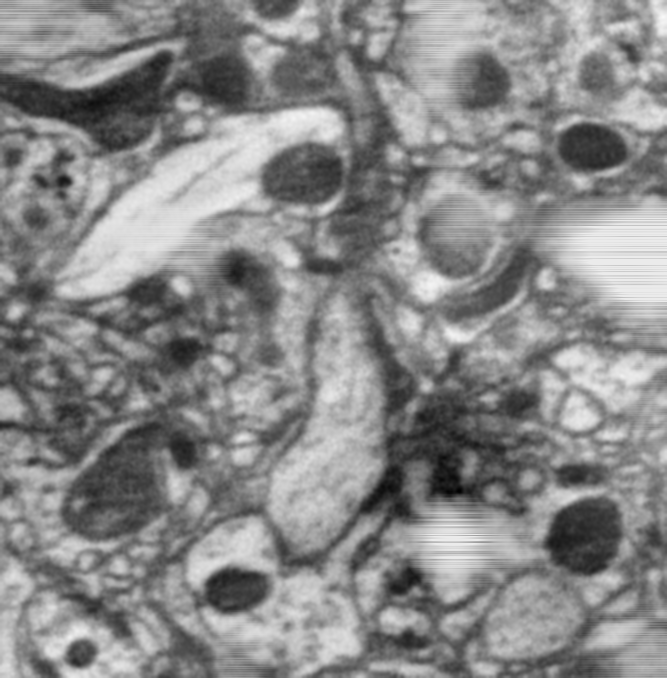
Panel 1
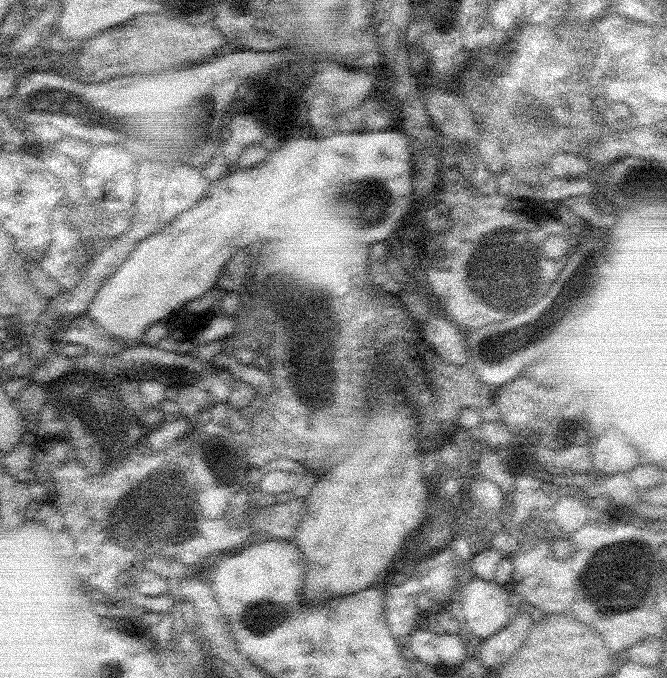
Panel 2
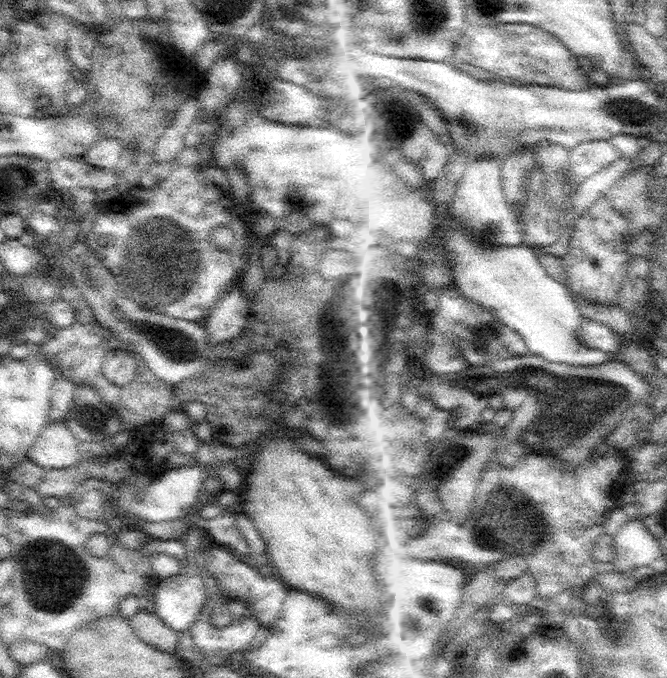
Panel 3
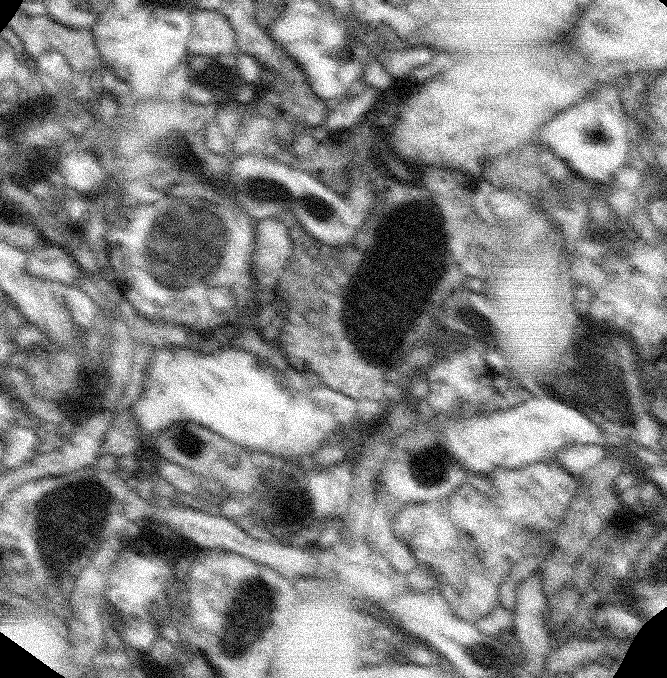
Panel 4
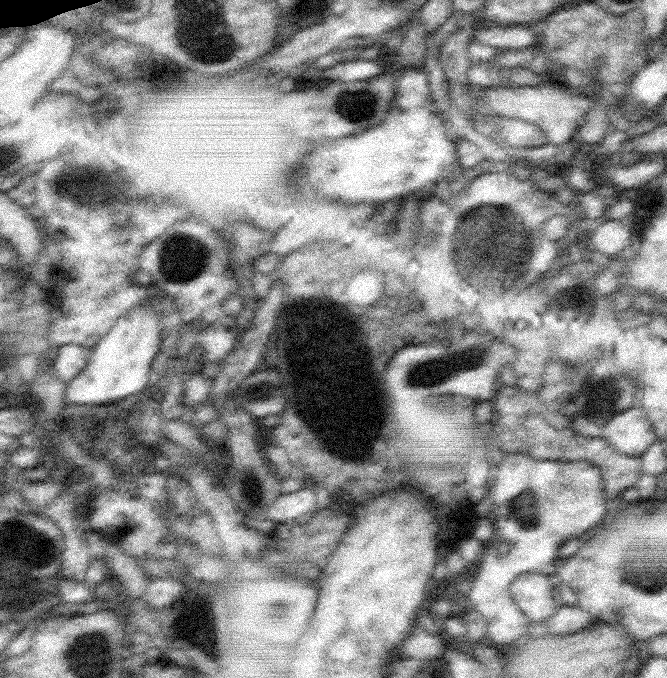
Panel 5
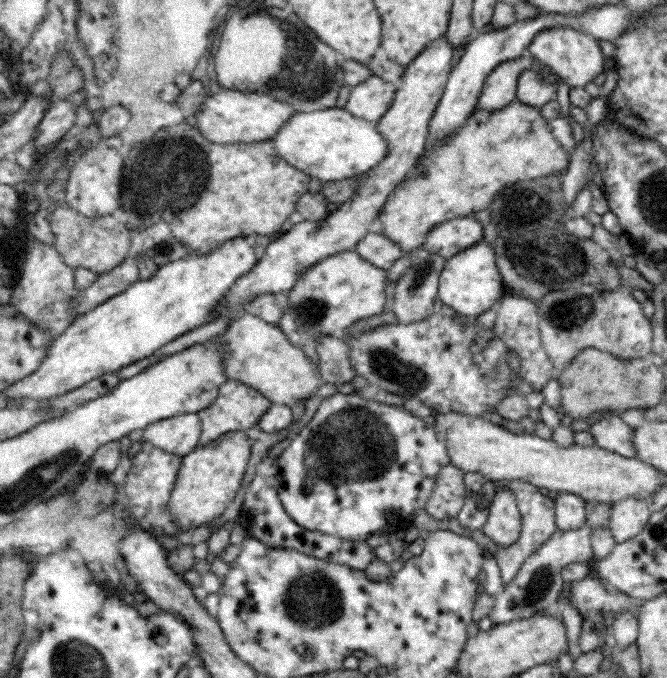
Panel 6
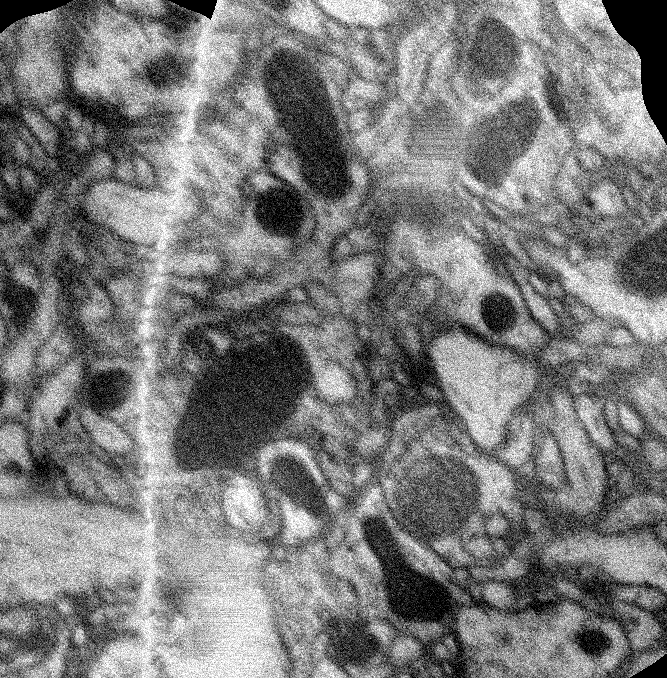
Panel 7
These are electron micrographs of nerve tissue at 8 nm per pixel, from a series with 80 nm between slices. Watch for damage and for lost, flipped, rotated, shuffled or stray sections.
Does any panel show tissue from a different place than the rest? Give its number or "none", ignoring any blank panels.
6

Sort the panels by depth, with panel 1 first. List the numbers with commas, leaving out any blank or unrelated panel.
1, 2, 3, 4, 5, 7

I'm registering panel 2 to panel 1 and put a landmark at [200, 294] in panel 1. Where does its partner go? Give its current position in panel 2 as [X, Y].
[247, 316]

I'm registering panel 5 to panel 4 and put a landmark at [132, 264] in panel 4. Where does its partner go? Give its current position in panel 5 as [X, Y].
[519, 201]

